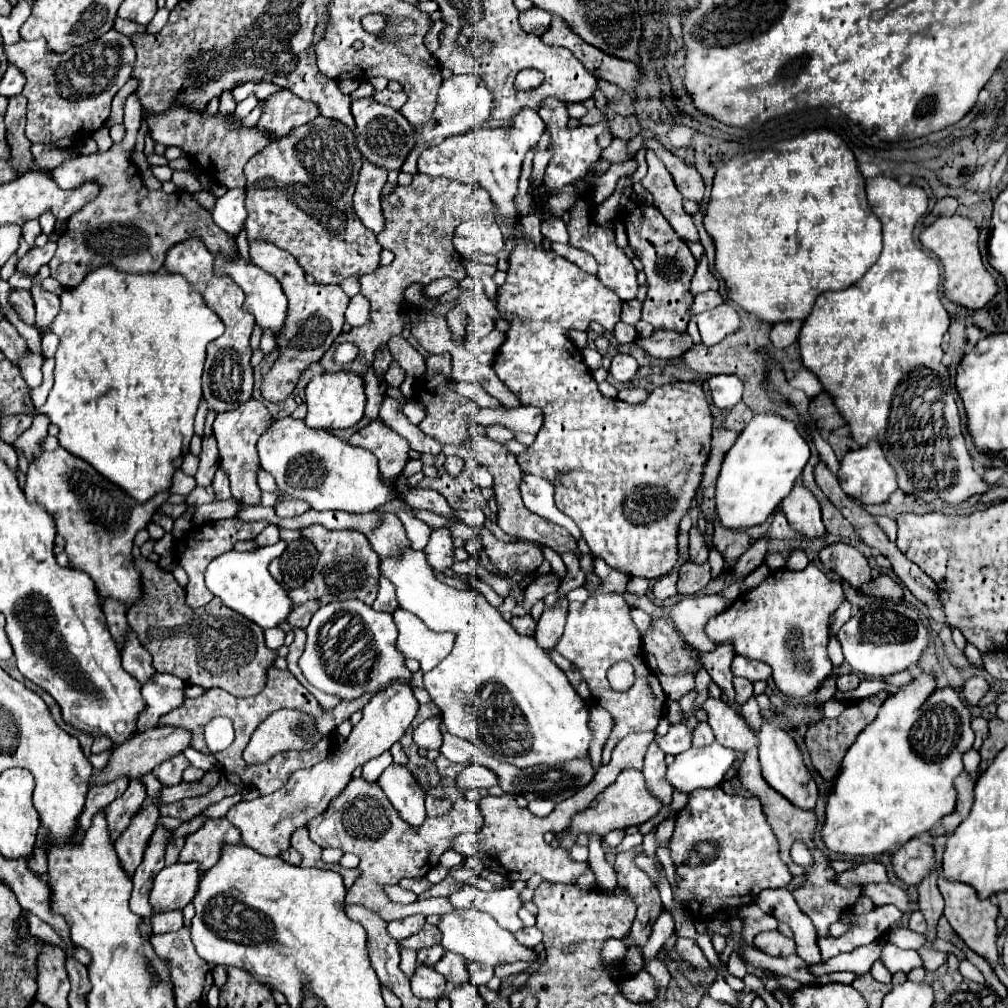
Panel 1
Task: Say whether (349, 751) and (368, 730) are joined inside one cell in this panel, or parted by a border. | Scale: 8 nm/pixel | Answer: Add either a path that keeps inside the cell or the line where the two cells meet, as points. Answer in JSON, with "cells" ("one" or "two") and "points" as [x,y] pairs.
{"cells":"one","points":[[362,743]]}

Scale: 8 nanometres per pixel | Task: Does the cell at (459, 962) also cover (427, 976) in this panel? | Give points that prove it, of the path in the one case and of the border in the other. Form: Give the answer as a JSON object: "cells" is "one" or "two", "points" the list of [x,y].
{"cells":"two","points":[[434,966],[434,968],[447,980],[449,989]]}

